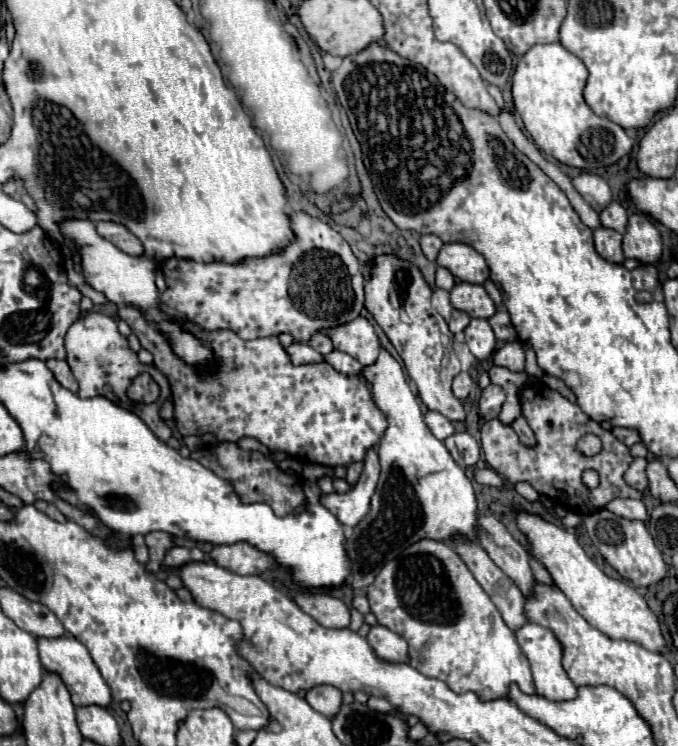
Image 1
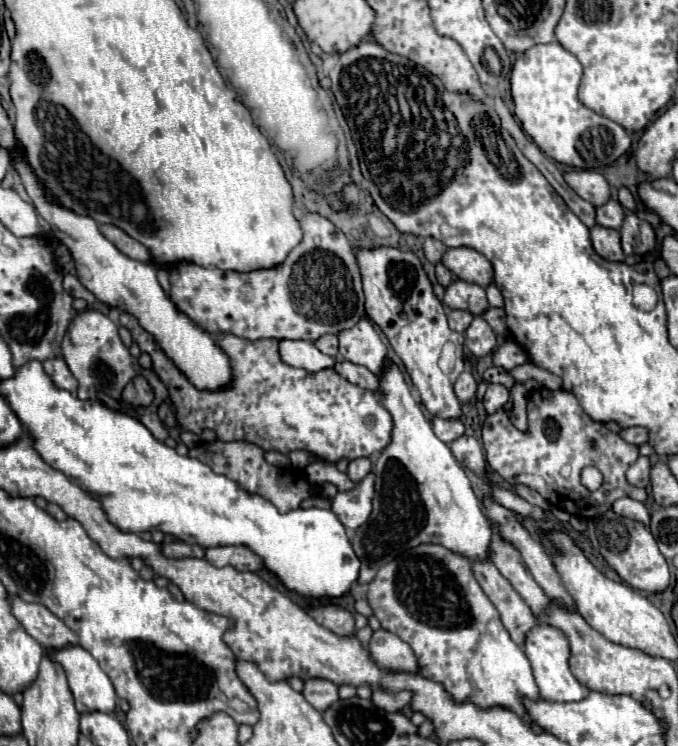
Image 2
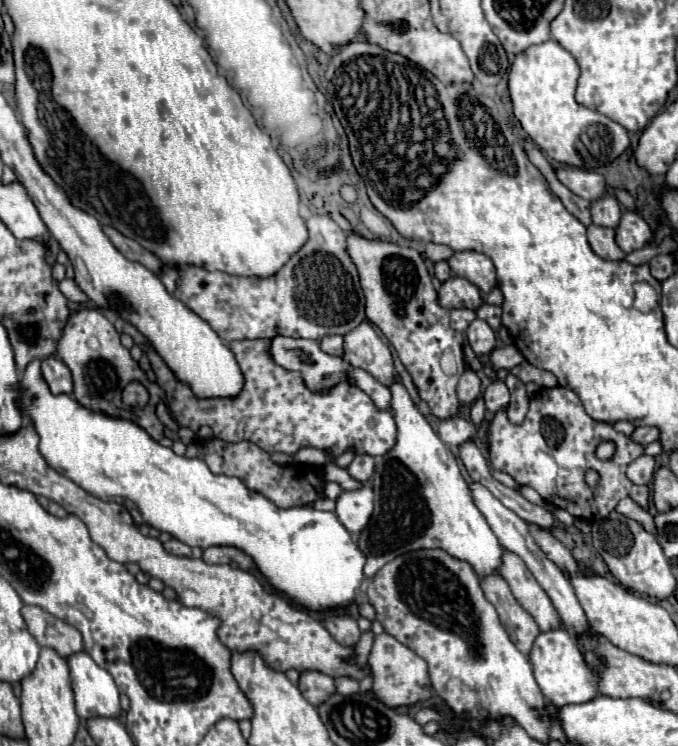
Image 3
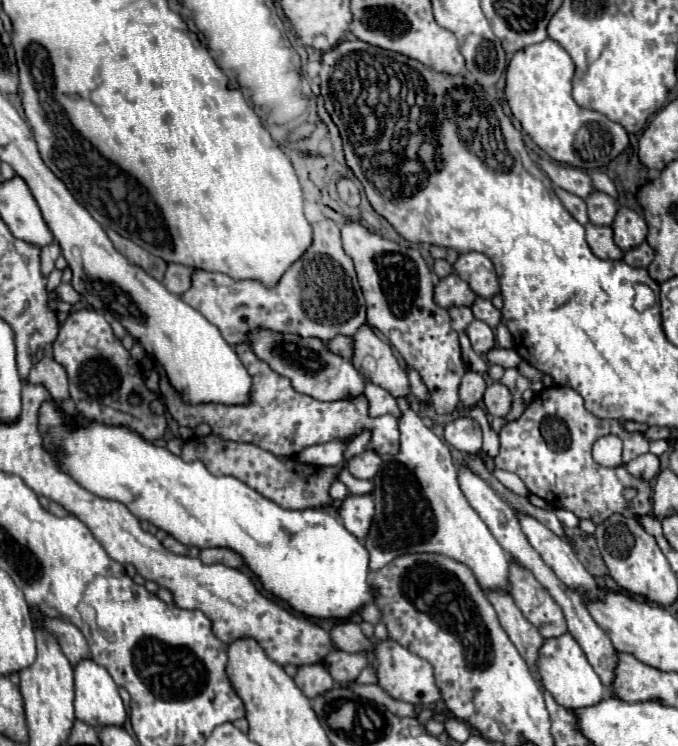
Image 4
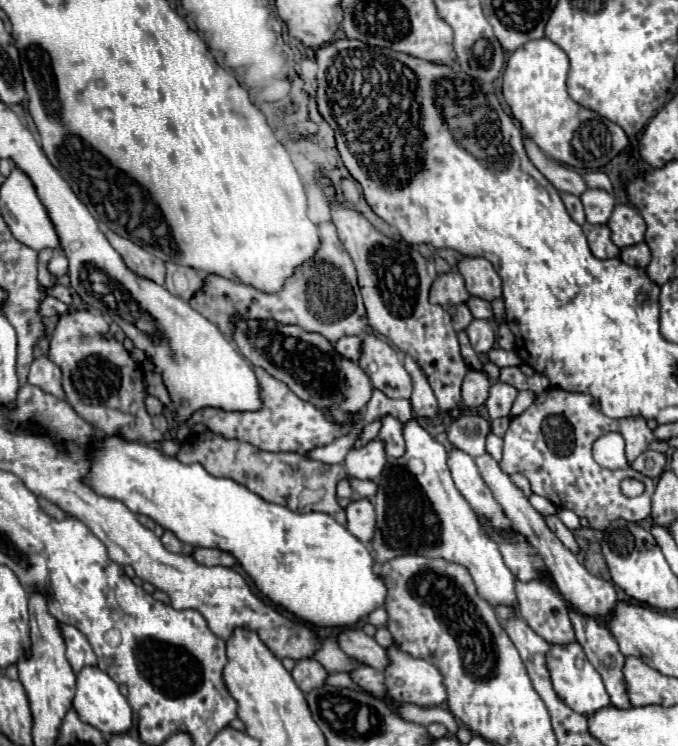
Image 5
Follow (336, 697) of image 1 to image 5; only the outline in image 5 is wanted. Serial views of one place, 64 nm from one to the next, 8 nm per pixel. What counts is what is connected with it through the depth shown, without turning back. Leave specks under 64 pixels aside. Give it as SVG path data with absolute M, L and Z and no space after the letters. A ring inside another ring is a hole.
M306 658L306 660L296 662L292 670L292 678L302 692L312 692L312 688L320 688L320 684L326 684L328 672L314 658Z

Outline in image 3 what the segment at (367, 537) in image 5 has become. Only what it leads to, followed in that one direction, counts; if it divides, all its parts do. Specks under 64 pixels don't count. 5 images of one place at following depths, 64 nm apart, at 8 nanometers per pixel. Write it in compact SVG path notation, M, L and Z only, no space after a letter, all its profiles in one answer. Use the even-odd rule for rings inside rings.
M362 484L362 488L352 492L342 492L336 498L336 516L352 534L360 534L368 524L372 514L372 488L370 484Z

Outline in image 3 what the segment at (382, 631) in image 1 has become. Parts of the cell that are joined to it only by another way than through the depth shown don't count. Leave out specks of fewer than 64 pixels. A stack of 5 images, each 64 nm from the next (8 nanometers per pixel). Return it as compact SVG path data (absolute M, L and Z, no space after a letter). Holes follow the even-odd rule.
M382 632L374 636L374 646L368 656L368 666L374 676L374 696L388 708L398 708L398 706L412 706L418 702L426 702L432 698L430 690L430 678L428 678L428 666L426 662L412 652L408 646L400 644L394 636Z

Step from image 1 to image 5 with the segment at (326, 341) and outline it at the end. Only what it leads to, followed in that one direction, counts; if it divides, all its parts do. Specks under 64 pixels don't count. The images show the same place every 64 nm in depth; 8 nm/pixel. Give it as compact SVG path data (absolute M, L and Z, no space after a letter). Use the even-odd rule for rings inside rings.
M344 336L334 344L336 352L340 352L340 356L344 356L344 358L348 358L352 362L358 362L360 346L362 346L362 338L360 336Z

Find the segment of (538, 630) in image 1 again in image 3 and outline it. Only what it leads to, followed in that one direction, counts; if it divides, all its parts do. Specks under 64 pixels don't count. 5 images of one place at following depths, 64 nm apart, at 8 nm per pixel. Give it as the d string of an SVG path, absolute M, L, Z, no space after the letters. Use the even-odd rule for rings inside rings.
M556 628L550 632L540 632L530 648L530 664L534 670L534 678L548 702L554 706L564 706L564 704L580 704L592 700L596 692L596 676L592 670L586 666L576 642L564 628Z

